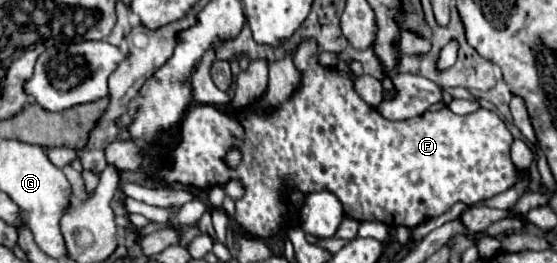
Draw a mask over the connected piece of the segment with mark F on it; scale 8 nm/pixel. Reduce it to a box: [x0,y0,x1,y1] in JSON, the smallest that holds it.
[150,39,520,239]

